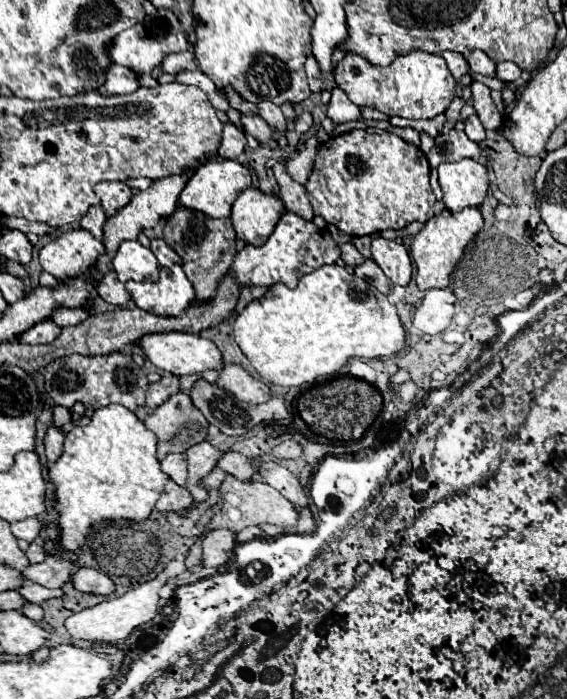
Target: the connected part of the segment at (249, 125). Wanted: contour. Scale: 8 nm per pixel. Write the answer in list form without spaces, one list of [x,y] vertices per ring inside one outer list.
[[[241,114],[241,124],[243,124],[243,132],[255,136],[261,144],[267,144],[273,136],[267,122],[259,114]]]

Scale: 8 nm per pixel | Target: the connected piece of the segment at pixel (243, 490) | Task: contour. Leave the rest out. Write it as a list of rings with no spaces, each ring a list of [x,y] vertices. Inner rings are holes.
[[[227,474],[223,484],[219,486],[219,496],[221,496],[221,510],[211,518],[209,526],[205,530],[215,530],[215,528],[229,528],[231,532],[241,532],[247,526],[253,524],[277,524],[277,526],[295,526],[297,524],[297,510],[293,504],[281,496],[275,488],[271,488],[265,482],[241,482],[235,476]]]

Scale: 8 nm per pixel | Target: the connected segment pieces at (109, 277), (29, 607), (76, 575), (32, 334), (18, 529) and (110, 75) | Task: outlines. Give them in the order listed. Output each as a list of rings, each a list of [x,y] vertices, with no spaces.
[[[109,270],[101,282],[97,284],[97,294],[109,302],[109,304],[115,304],[115,306],[125,306],[129,302],[129,292],[125,290],[125,286],[117,280],[117,274],[113,270]]]
[[[25,602],[23,608],[21,608],[21,612],[23,612],[27,618],[35,620],[35,622],[39,622],[39,620],[43,618],[43,608],[41,608],[39,604],[33,604],[33,602]]]
[[[77,568],[71,574],[71,584],[79,592],[97,594],[97,596],[109,596],[115,590],[115,584],[111,582],[111,578],[95,568]]]
[[[45,320],[29,328],[25,334],[21,334],[19,340],[27,344],[47,344],[47,342],[53,342],[59,334],[61,334],[61,328],[53,320]]]
[[[27,518],[21,522],[11,524],[11,532],[15,538],[23,538],[27,542],[35,542],[39,538],[39,532],[43,528],[43,522],[39,518]]]
[[[111,64],[109,70],[107,70],[107,78],[97,88],[97,92],[103,94],[103,96],[105,94],[113,96],[113,94],[129,94],[129,92],[133,92],[137,88],[139,88],[137,74],[133,74],[133,70],[125,70],[123,66]]]

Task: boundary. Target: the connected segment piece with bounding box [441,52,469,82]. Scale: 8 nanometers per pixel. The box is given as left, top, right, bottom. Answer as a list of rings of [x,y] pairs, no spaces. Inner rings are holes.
[[[443,52],[441,56],[445,58],[445,62],[447,62],[453,78],[455,78],[457,82],[461,80],[463,74],[469,72],[469,64],[467,64],[467,60],[465,60],[461,54],[457,54],[457,52]]]

